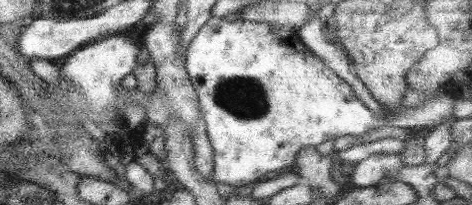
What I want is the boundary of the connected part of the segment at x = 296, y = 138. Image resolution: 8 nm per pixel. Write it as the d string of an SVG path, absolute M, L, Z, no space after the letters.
M209 18L189 42L183 64L197 94L205 134L213 152L213 181L228 187L239 188L255 183L269 172L290 166L297 151L305 146L317 146L338 136L361 136L379 126L428 131L453 117L451 108L455 99L446 92L437 92L435 97L425 99L423 105L417 107L386 111L383 117L373 115L372 110L357 100L348 83L303 46L289 25L273 26L261 19Z

